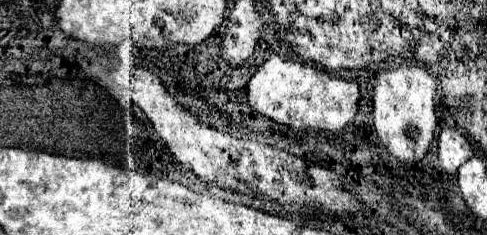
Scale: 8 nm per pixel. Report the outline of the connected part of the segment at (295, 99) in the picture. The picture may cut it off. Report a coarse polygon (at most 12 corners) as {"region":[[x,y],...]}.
{"region":[[273,54],[249,80],[255,112],[341,130],[359,84]]}

